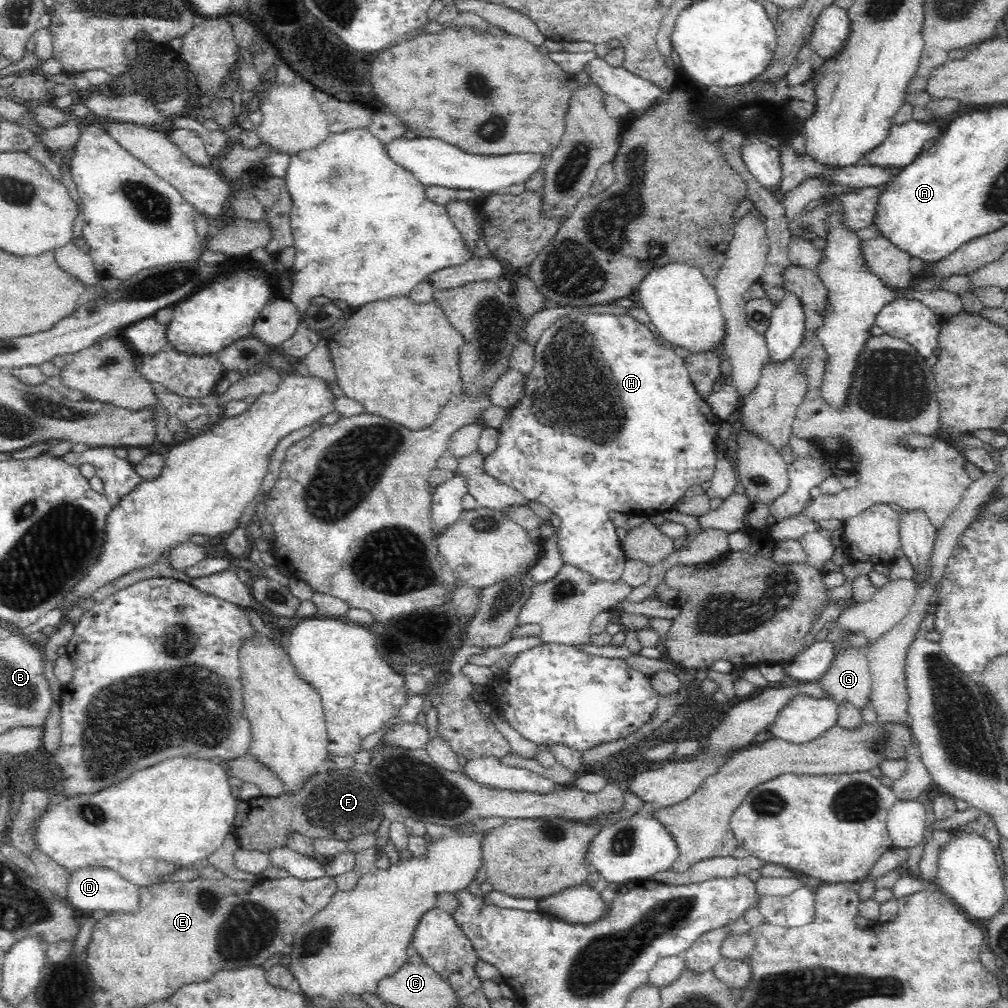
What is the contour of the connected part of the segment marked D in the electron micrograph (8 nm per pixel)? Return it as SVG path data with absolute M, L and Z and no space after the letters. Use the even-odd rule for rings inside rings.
M86 865L76 867L69 872L65 896L69 905L78 913L84 915L93 910L112 911L133 911L138 902L138 885L122 878L122 875L102 865Z

